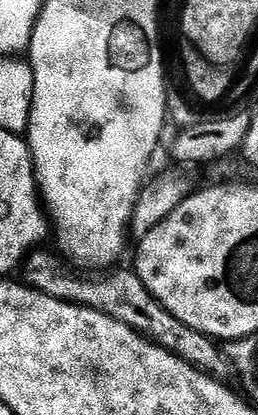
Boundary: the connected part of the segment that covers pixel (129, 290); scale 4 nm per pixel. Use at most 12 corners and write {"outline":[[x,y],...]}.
{"outline":[[58,254],[26,282],[104,311],[206,375],[230,380],[224,348],[177,321],[134,270],[81,279]]}

